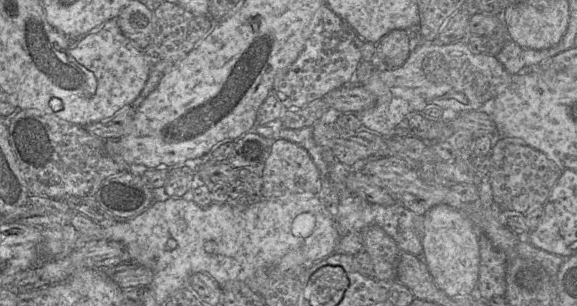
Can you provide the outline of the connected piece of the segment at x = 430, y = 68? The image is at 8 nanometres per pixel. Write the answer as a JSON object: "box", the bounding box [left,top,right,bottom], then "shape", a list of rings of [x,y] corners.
{"box":[359,41,513,138],"shape":[[[466,41],[441,45],[422,42],[413,48],[406,62],[394,70],[375,70],[363,86],[376,97],[374,107],[359,113],[367,128],[384,138],[392,137],[396,126],[411,113],[429,106],[442,108],[447,115],[475,111],[506,90],[513,80],[494,56],[475,54]]]}

